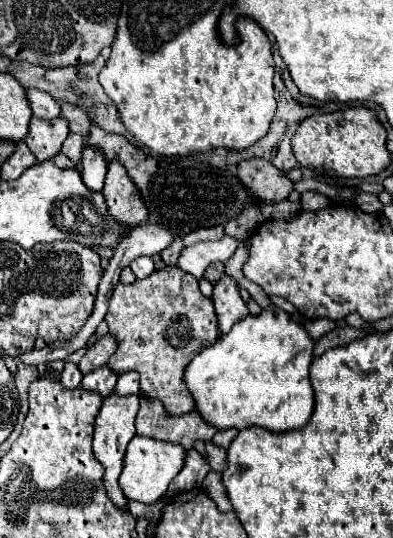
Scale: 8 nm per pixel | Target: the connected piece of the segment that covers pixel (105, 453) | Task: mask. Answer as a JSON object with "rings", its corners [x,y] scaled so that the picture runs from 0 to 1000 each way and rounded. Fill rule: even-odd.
{"rings":[[[277,732],[262,740],[257,762],[242,773],[242,807],[237,807],[237,840],[242,851],[267,866],[267,911],[277,918],[277,926],[288,929],[293,941],[303,944],[323,944],[323,926],[313,922],[308,907],[303,907],[303,881],[308,881],[308,866],[313,866],[313,848],[318,848],[318,833],[328,825],[328,818],[344,810],[344,773],[354,762],[354,736],[298,736],[298,732]]]}

